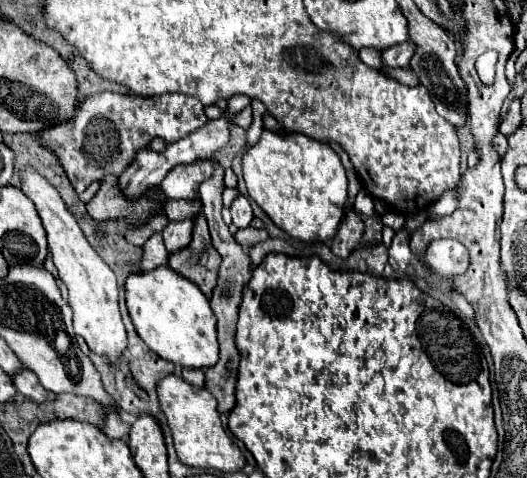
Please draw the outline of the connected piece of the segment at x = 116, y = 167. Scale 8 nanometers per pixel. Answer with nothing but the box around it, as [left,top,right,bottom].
[38,93,206,193]

